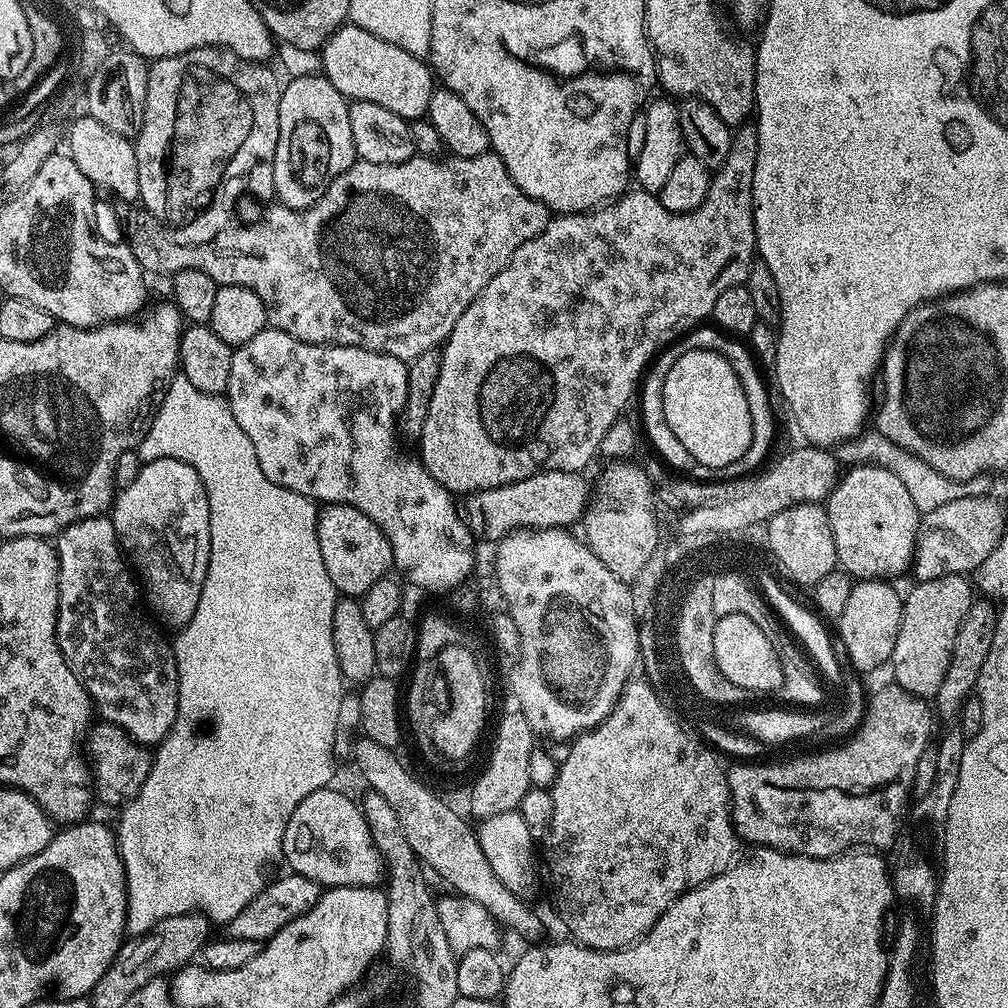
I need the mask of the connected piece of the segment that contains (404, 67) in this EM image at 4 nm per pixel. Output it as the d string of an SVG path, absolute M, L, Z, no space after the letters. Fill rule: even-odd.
M348 22L324 43L319 56L324 63L323 76L349 101L378 102L378 106L394 110L409 122L427 117L434 91L433 69L421 57L402 50L402 46L394 46Z

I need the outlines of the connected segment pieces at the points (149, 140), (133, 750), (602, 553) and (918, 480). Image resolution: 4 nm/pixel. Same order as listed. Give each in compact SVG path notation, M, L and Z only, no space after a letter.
M190 54L177 56L163 56L161 60L151 61L149 72L149 90L146 92L145 120L142 122L140 133L135 136L136 157L138 158L138 190L140 191L139 203L147 211L162 214L164 210L164 150L172 132L174 108L176 108L176 88L184 88L186 78L200 62L192 62Z
M100 720L89 727L82 745L92 774L92 787L97 801L104 804L123 806L128 804L142 790L146 774L150 774L153 753L137 740L132 740L126 730L110 722Z
M612 462L607 467L596 484L594 480L594 495L582 517L582 536L614 578L633 582L662 544L656 512L652 509L652 484L636 462Z
M864 430L848 440L841 441L835 447L834 455L837 461L844 466L877 464L879 468L885 468L894 474L898 474L898 479L906 485L906 491L910 493L914 506L921 514L930 510L938 510L938 506L946 506L946 502L954 502L954 498L983 496L989 491L988 482L990 480L988 476L975 476L969 480L946 478L942 474L938 474L938 470L926 466L926 462L922 462L922 458L910 454L902 446L890 442L885 436L875 430Z

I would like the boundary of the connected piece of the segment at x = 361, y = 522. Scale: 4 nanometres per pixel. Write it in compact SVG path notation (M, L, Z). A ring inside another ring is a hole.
M326 504L317 511L318 550L322 550L322 563L326 565L326 574L330 574L330 582L334 582L337 593L344 598L359 598L374 586L374 582L385 579L393 571L390 542L382 530L362 510L354 510L354 506L345 504Z

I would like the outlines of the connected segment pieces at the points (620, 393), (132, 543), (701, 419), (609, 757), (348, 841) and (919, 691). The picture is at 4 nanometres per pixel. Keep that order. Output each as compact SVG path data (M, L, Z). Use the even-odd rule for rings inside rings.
M748 122L733 131L730 154L726 154L726 162L722 162L722 166L712 172L710 190L706 190L706 202L702 202L698 210L668 212L666 206L662 206L659 195L643 190L628 190L623 196L591 212L560 214L549 219L546 230L542 230L540 236L530 238L530 242L518 246L508 265L498 274L494 274L490 282L486 282L482 294L478 294L478 298L474 298L474 302L466 306L466 314L462 314L462 318L454 322L454 330L440 352L438 382L434 382L434 394L430 398L425 425L418 435L418 459L424 465L424 469L434 478L438 478L438 482L442 482L442 486L446 486L446 490L453 494L490 490L550 470L583 473L584 467L592 459L597 459L606 430L610 430L614 421L621 419L623 412L620 411L627 406L628 399L637 395L638 385L654 357L661 351L665 343L663 340L683 320L700 322L703 321L700 320L703 316L711 317L714 302L718 302L718 297L727 288L747 285L748 275L758 256L752 209L754 166L757 162L756 125Z
M178 458L147 461L138 478L115 493L110 519L131 567L138 576L140 571L146 604L156 611L155 619L165 620L172 630L185 628L198 610L210 562L210 502L198 470Z
M691 351L670 369L662 410L674 438L704 468L729 468L754 447L754 408L743 393L743 379L722 353Z
M616 706L612 713L600 723L597 728L577 736L571 741L568 753L564 760L559 761L556 769L556 781L550 789L554 802L554 814L548 824L548 864L556 875L556 904L564 908L564 924L573 941L597 948L603 952L609 952L615 948L629 948L637 940L642 939L666 914L666 910L677 898L690 888L702 886L710 878L722 874L727 868L732 867L736 856L736 844L738 837L736 828L732 824L732 795L728 789L728 774L725 765L708 758L712 752L704 749L701 741L685 739L681 732L676 732L676 726L672 724L660 724L660 722L642 722L642 716L628 716L626 708Z
M332 786L319 788L298 802L298 810L290 814L290 822L286 822L286 834L282 838L283 863L288 863L295 875L310 878L325 889L371 888L379 885L386 872L384 860L372 841L372 832L368 829L361 805L357 801L355 804L346 793L335 792L334 789Z
M962 575L922 580L915 586L917 588L909 596L903 597L898 642L894 642L890 661L891 679L910 694L932 698L938 686L942 686L942 678L946 678L946 666L950 666L950 654L954 654L958 626L962 626L962 618L966 618L966 610L970 610L974 599L974 584L967 575Z

